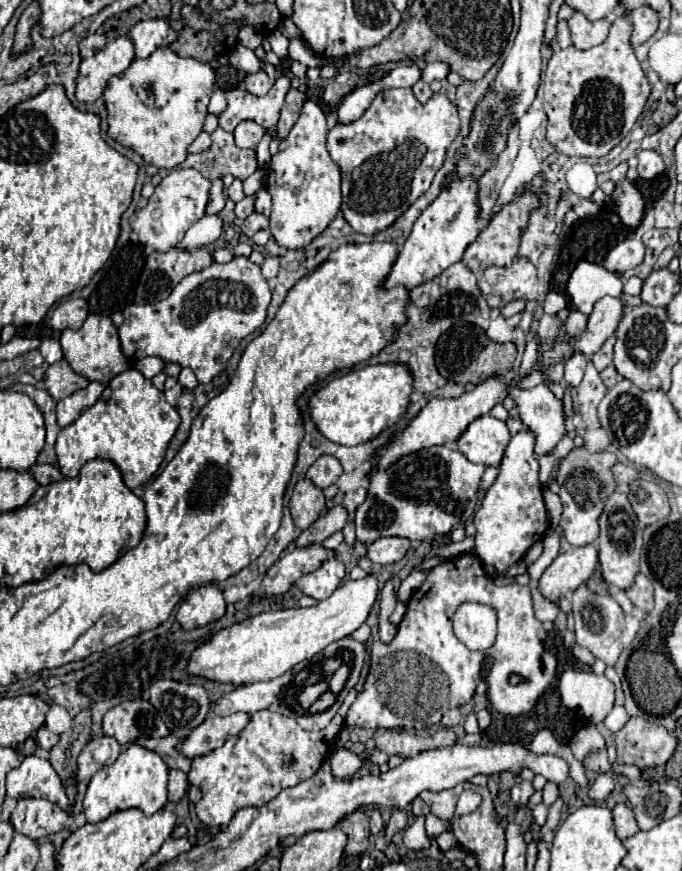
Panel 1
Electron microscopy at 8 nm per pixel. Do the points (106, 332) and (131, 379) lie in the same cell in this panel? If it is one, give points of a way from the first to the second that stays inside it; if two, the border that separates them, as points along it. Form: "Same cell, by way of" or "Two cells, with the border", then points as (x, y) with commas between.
Two cells, with the border (106, 385), (114, 376), (134, 366)

